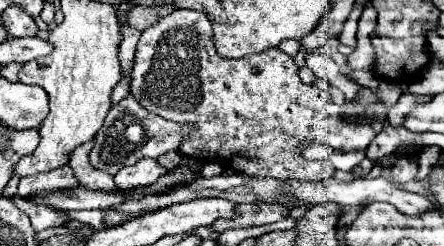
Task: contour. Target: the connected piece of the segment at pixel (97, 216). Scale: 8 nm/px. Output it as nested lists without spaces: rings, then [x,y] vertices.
[[[65,211],[63,215],[71,221],[87,223],[93,229],[103,229],[103,211]]]

